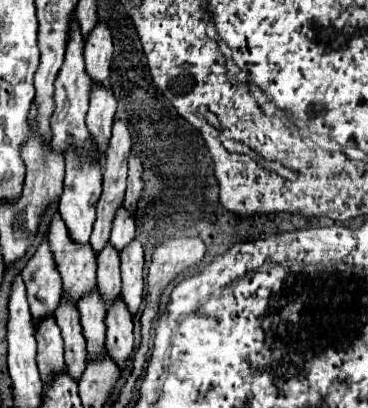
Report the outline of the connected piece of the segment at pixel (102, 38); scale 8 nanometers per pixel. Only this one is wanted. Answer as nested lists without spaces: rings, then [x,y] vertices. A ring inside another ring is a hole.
[[[99,22],[85,42],[85,68],[93,84],[105,84],[113,60],[113,42],[107,24]]]

